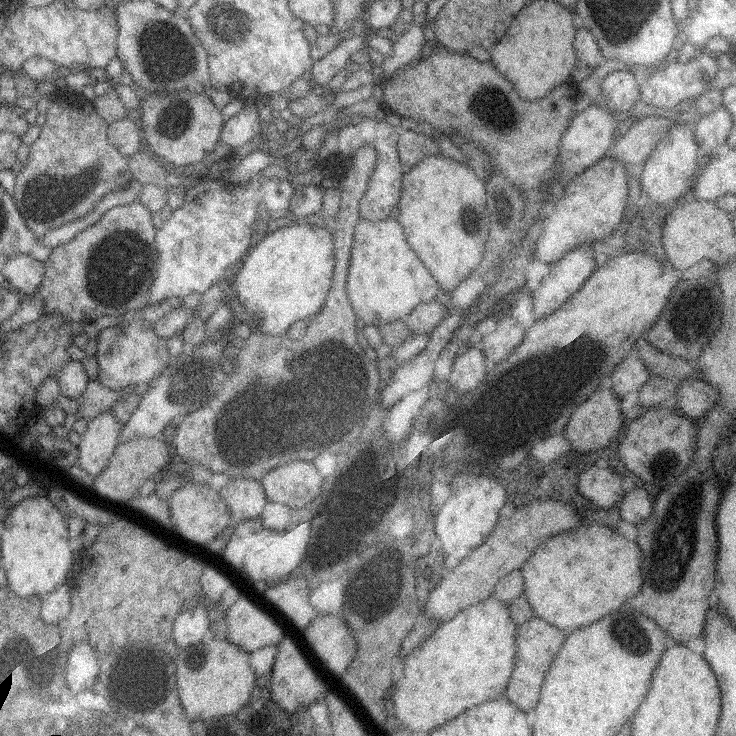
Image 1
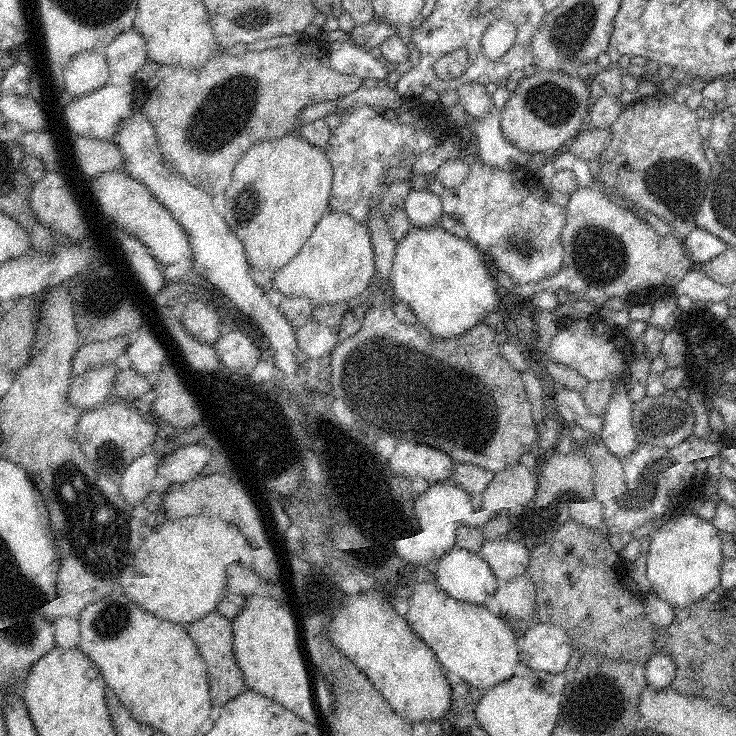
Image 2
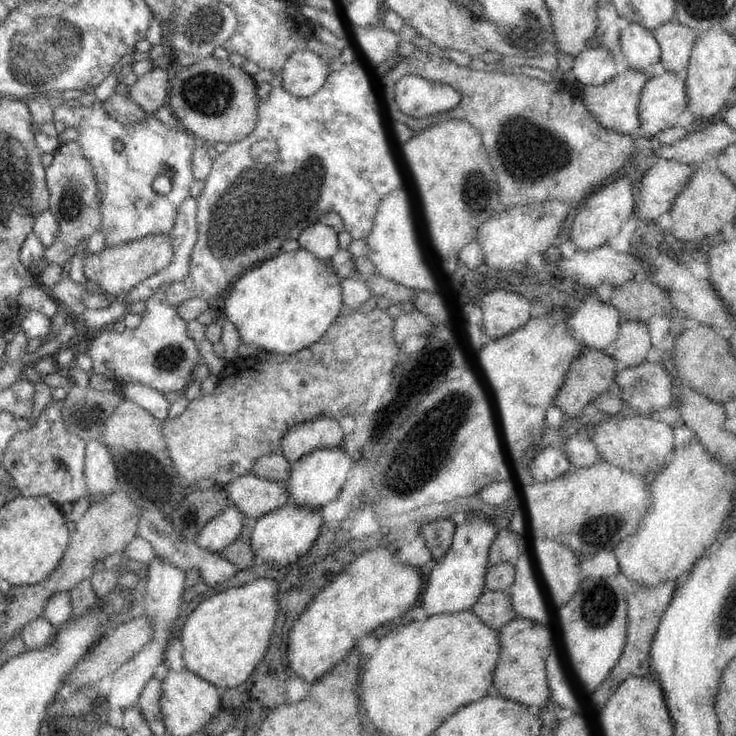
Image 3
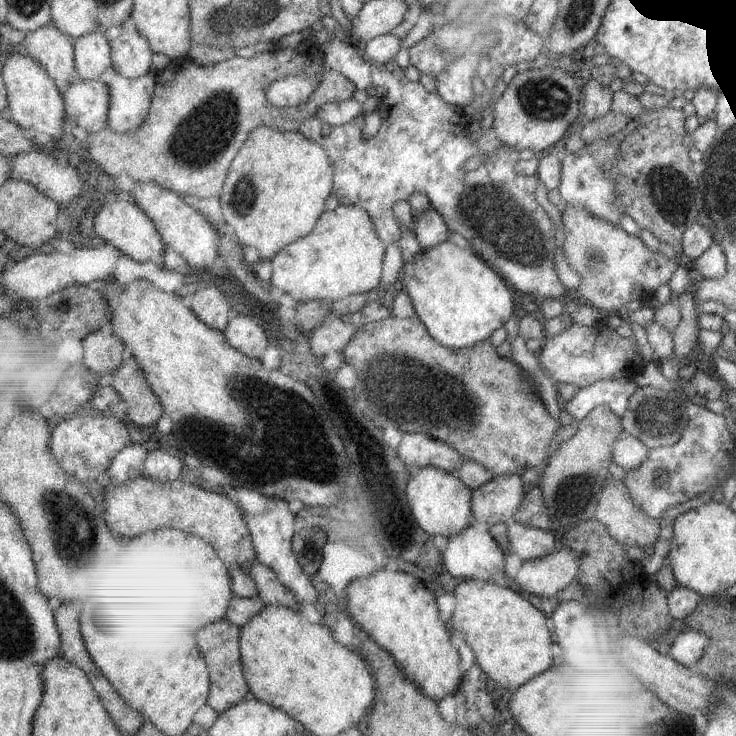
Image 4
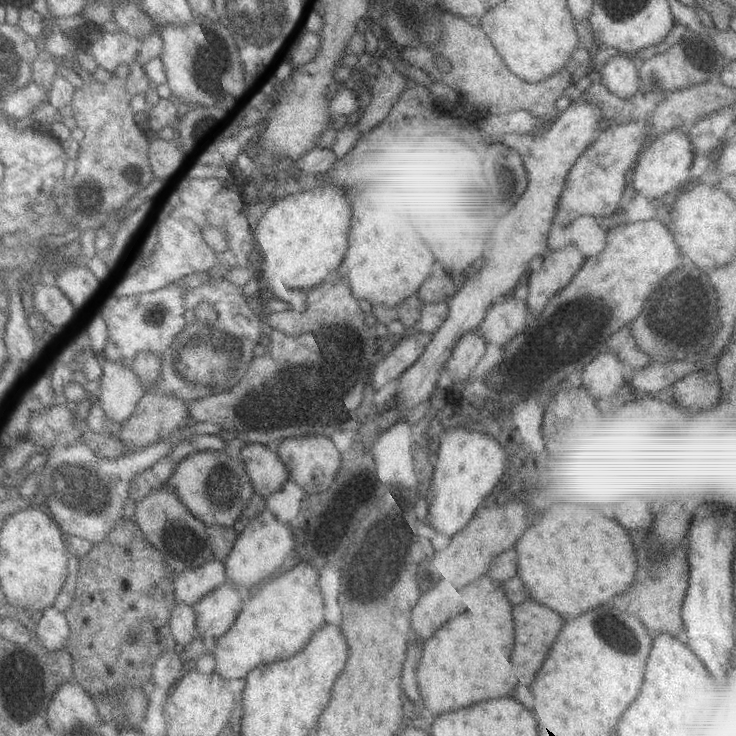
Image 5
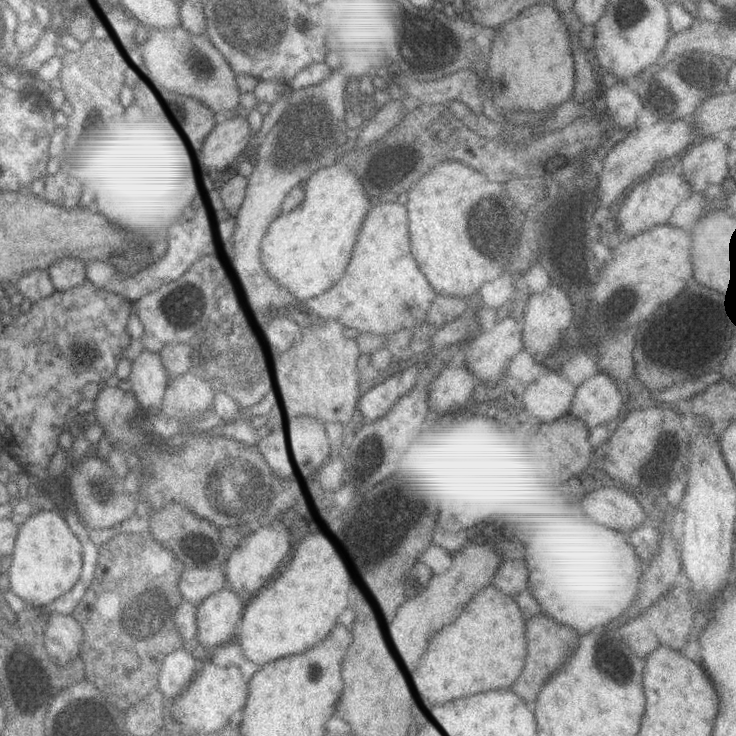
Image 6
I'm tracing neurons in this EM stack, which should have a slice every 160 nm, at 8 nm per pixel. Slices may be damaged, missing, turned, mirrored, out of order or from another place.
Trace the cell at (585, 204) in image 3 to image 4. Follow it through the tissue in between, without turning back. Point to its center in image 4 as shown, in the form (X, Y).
(125, 226)

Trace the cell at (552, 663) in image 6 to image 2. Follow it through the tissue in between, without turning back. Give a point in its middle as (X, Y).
(213, 635)

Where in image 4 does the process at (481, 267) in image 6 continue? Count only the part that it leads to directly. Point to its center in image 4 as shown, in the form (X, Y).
(280, 181)

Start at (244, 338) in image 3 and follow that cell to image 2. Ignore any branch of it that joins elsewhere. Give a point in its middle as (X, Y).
(441, 276)

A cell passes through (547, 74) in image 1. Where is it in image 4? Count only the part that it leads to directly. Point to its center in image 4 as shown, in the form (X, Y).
(161, 14)

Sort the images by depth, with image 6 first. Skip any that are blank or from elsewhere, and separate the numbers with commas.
6, 5, 1, 2, 4, 3

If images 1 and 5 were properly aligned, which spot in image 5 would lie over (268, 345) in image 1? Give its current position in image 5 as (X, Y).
(283, 333)

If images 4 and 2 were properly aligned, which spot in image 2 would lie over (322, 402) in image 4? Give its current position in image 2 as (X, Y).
(313, 408)

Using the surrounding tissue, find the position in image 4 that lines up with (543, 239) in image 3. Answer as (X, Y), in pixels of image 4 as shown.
(177, 233)

